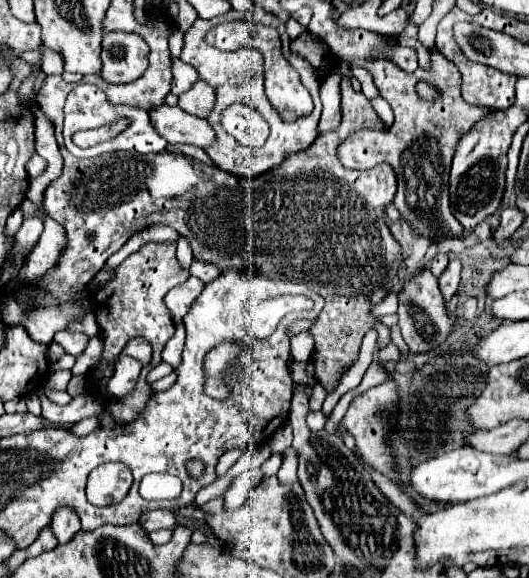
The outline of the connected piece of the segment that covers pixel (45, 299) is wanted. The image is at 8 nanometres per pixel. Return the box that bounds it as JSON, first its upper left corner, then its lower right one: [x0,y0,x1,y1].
[26,76,402,392]

